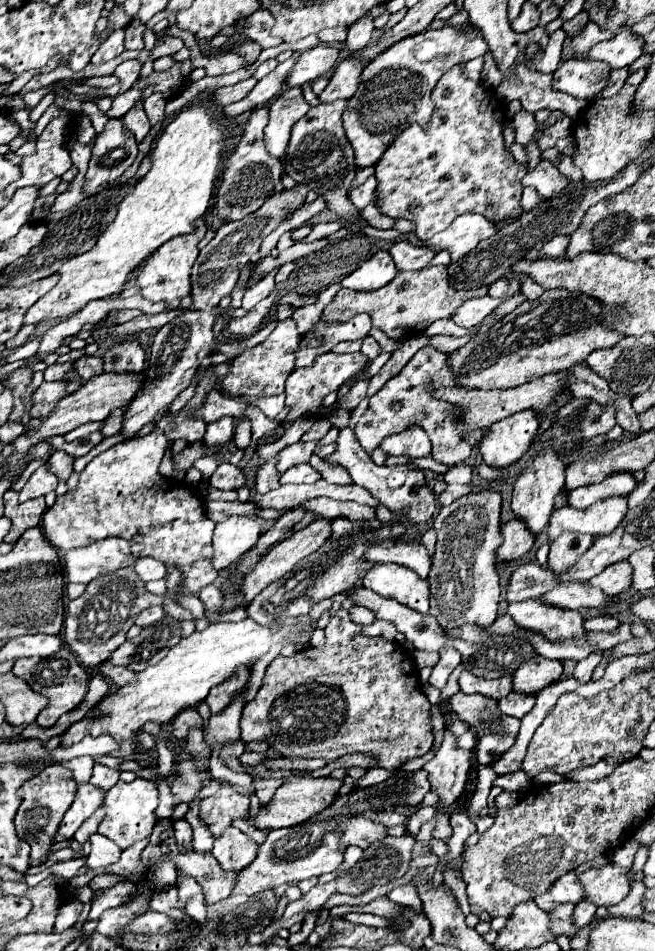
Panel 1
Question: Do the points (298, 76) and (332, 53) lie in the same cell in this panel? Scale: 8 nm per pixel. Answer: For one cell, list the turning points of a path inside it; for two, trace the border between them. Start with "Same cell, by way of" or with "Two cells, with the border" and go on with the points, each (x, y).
Same cell, by way of (332, 56)

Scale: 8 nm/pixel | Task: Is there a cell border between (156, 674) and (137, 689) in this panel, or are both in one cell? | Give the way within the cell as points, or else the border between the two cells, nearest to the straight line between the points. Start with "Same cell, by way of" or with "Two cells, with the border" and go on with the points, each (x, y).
Same cell, by way of (149, 687)

